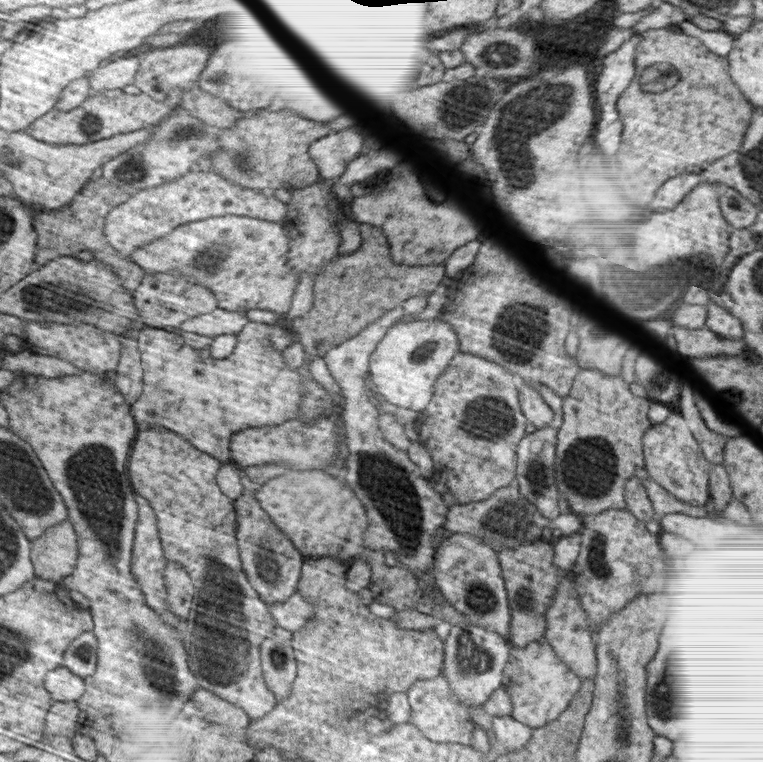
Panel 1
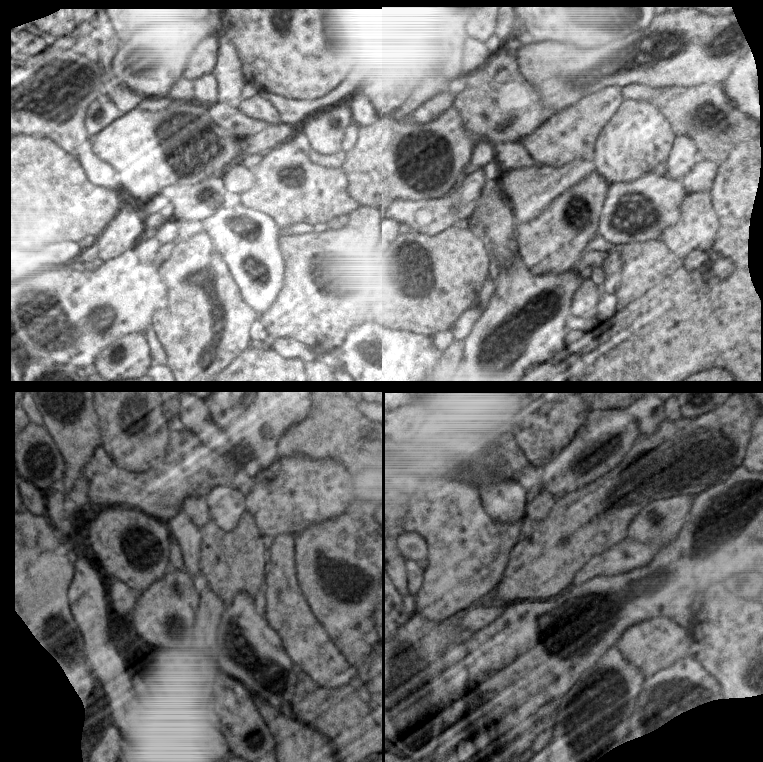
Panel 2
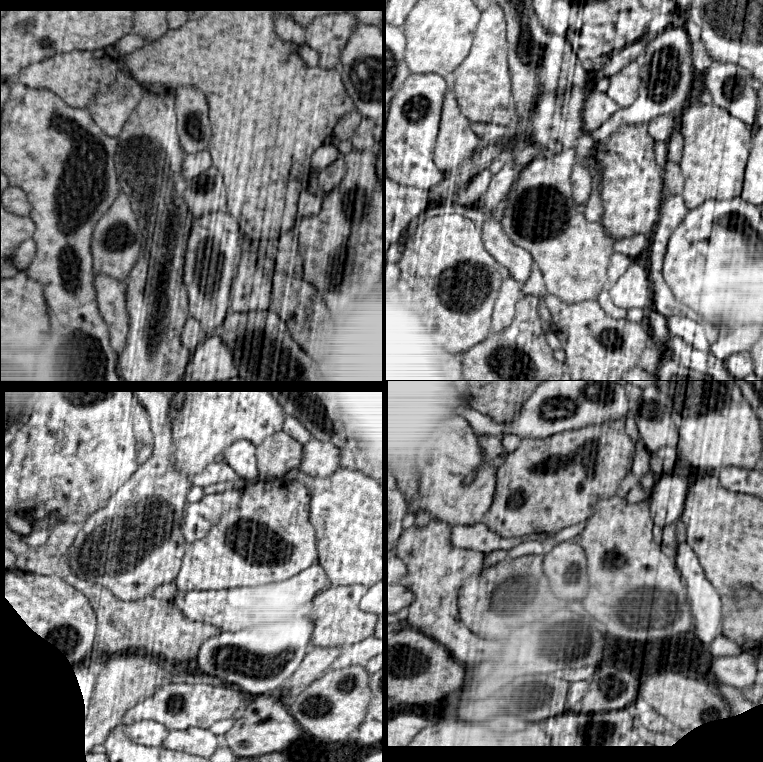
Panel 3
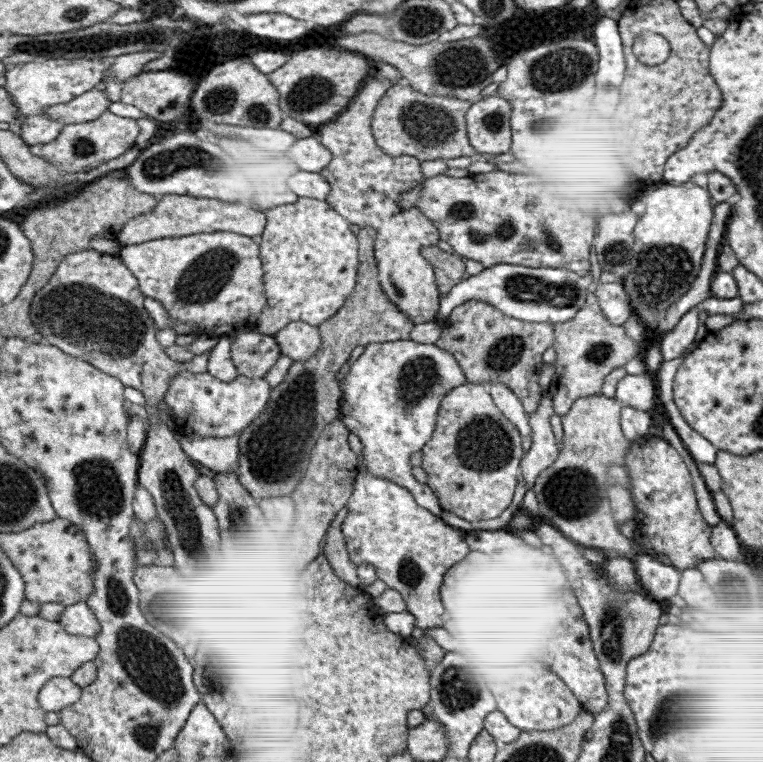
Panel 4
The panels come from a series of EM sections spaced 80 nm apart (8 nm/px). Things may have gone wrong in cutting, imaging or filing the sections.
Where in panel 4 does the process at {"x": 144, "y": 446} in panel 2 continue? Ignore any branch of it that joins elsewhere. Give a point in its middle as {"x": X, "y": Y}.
{"x": 407, "y": 124}

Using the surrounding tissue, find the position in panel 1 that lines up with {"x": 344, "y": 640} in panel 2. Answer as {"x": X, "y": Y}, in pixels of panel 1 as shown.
{"x": 151, "y": 244}

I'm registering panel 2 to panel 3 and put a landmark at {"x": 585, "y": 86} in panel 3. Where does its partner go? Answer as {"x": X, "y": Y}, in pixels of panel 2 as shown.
{"x": 506, "y": 57}

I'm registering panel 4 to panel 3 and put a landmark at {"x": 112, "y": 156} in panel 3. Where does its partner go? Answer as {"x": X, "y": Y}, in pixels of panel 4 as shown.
{"x": 193, "y": 685}

